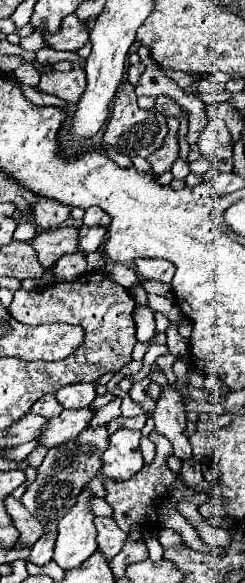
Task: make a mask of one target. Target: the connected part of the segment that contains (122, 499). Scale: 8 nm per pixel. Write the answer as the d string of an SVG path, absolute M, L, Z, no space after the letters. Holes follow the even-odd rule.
M151 432L149 438L156 446L155 462L153 462L151 466L145 466L141 472L137 472L131 480L125 480L125 482L103 480L105 490L107 490L105 500L107 500L109 506L115 510L113 520L115 520L117 526L119 526L121 530L125 530L125 532L129 532L131 524L135 524L135 522L141 524L141 526L147 526L147 528L153 528L155 524L159 526L159 522L161 522L161 512L159 512L159 510L161 510L161 508L165 508L165 506L175 508L175 504L177 504L181 498L191 496L191 490L185 488L185 486L177 480L177 476L175 476L175 474L167 468L167 464L165 464L167 456L173 454L173 446L169 446L169 440L167 440L167 438L161 438L161 434L157 434L157 432ZM157 482L163 482L163 486L169 486L169 488L175 486L175 490L169 492L169 496L165 496L165 498L169 498L169 500L155 500L155 484L157 484Z

